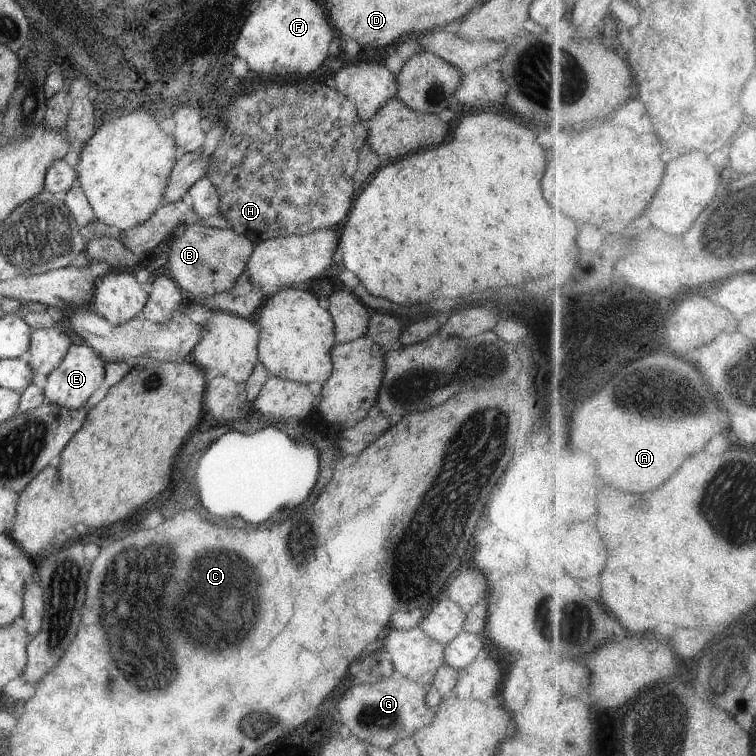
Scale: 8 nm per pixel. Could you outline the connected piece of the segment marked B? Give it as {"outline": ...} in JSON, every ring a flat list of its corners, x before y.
{"outline":[[187,224,168,242,168,268,170,276,184,292,200,300,212,298,230,290,252,256,254,243,247,236,232,230,204,227,202,224]]}

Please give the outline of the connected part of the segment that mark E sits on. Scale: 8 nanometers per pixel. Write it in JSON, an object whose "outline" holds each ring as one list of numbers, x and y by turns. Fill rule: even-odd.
{"outline":[[81,342,80,346,72,343,62,364,47,374,48,382,43,389,44,403,57,404,68,410,80,410,90,400,90,396,98,392,98,388,102,386,102,380,105,377,105,363,101,356,98,356,94,349,86,343]]}

